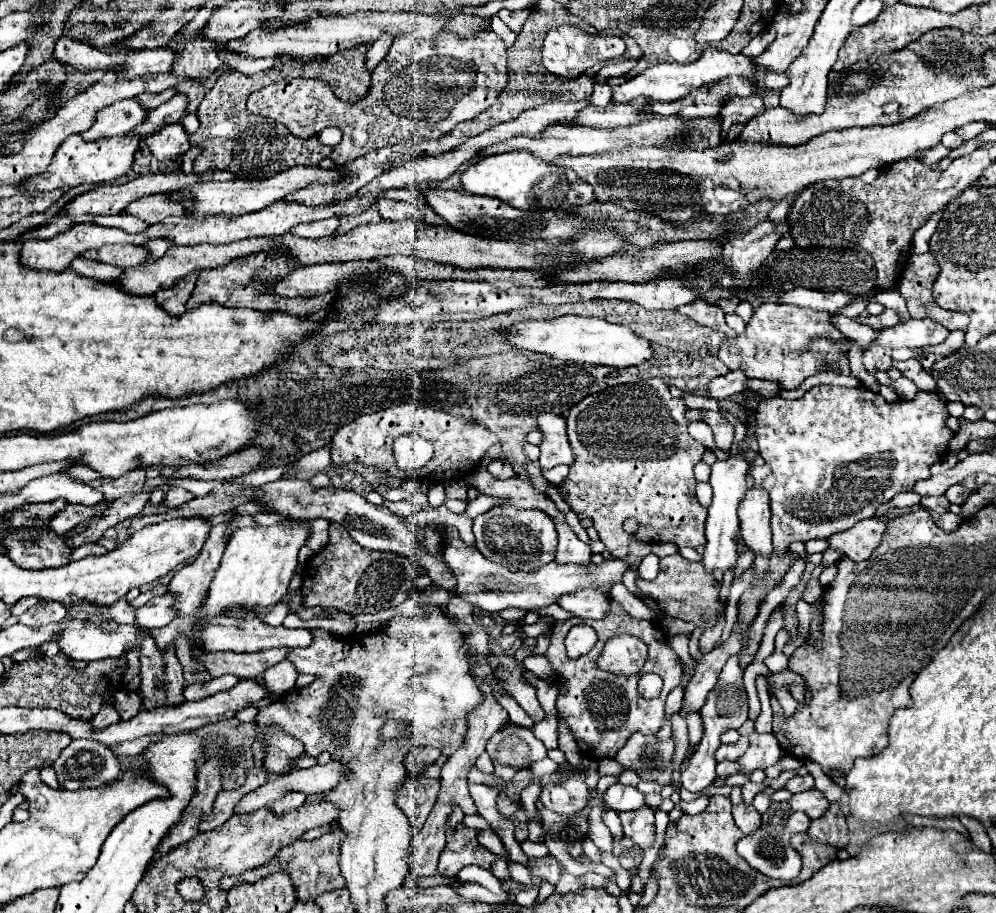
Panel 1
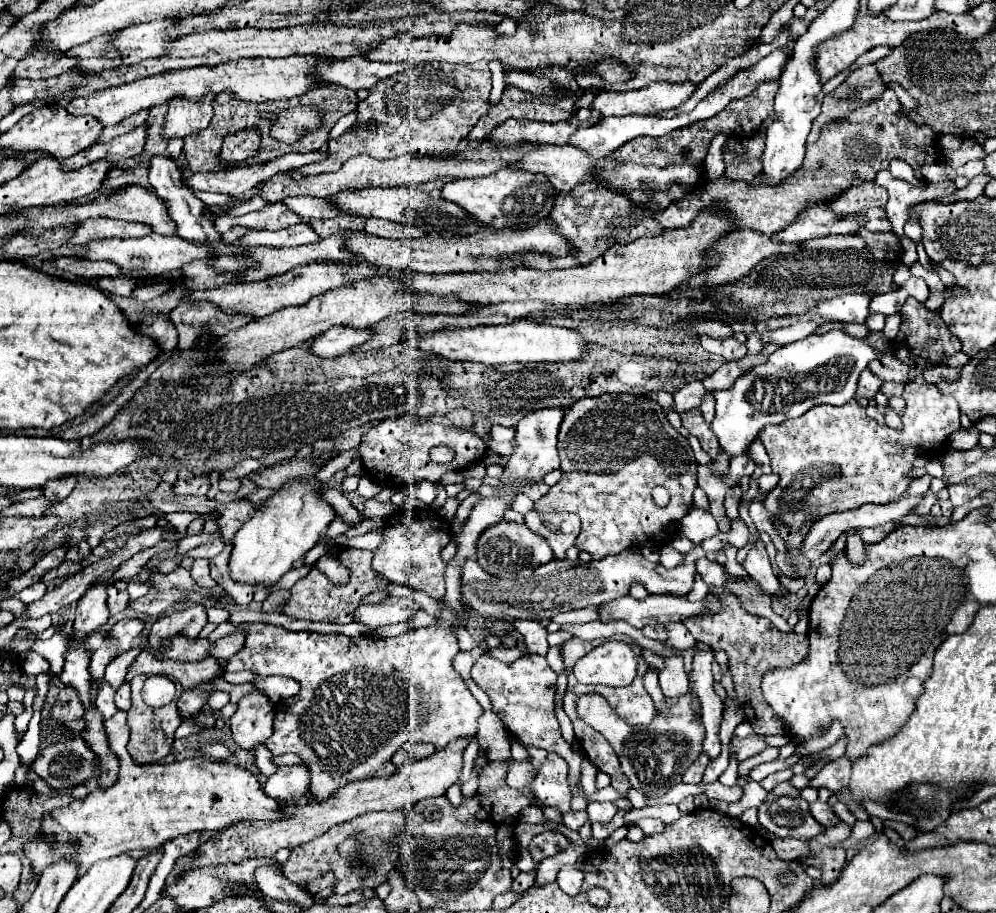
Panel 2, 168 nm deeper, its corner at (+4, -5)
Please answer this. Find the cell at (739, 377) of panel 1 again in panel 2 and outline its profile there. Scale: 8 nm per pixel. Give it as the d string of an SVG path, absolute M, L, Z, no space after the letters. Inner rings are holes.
M692 381L692 383L686 383L682 389L674 391L674 403L670 407L670 411L676 411L676 413L682 413L682 411L690 411L692 407L700 407L702 403L702 397L706 395L704 387L700 381Z

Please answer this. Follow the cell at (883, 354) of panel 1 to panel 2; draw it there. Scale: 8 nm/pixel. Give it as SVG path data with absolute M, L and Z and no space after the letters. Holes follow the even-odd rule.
M864 369L862 375L860 375L860 383L858 383L856 395L866 399L866 401L872 401L876 397L880 385L882 385L882 381L874 373L870 373L870 369Z

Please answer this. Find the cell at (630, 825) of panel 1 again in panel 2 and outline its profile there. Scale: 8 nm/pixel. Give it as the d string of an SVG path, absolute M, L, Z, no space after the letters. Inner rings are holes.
M640 819L638 821L638 827L644 831L644 833L660 833L664 831L664 823L660 819Z

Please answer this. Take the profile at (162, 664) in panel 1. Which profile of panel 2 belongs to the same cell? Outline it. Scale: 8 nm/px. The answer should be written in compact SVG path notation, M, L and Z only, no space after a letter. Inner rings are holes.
M140 675L132 679L132 709L128 711L128 725L130 725L130 741L128 741L128 753L132 755L134 763L138 765L148 765L148 763L158 763L170 755L170 747L174 741L174 731L182 723L180 713L176 711L176 701L182 693L182 685L174 679L176 694L172 705L154 709L142 701L142 683L146 681L146 675Z

